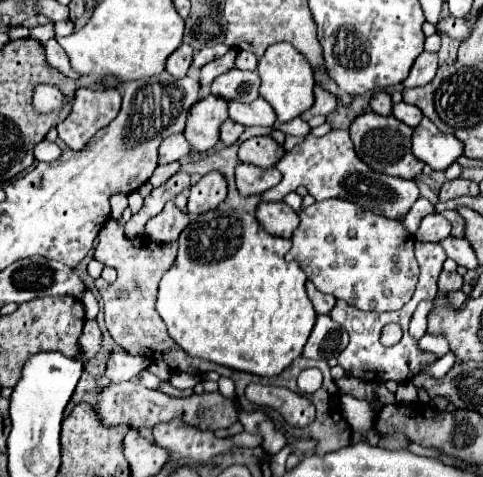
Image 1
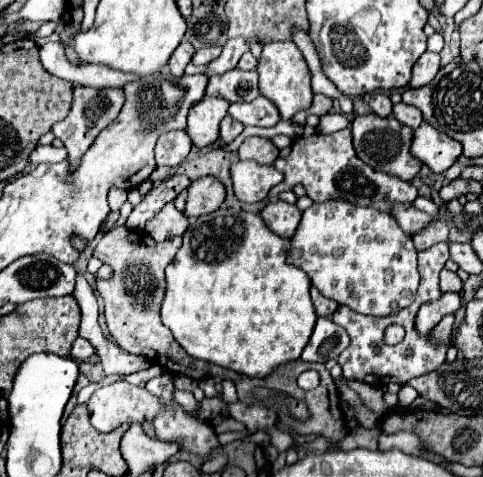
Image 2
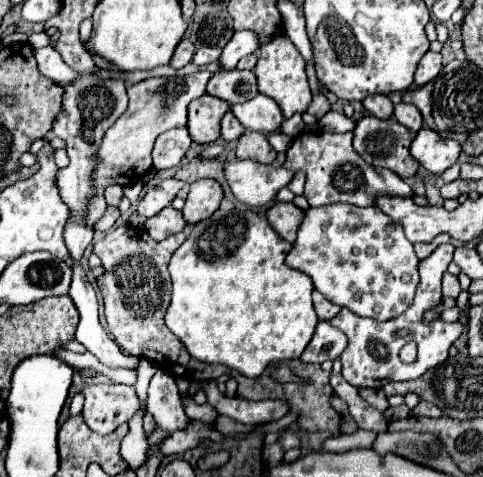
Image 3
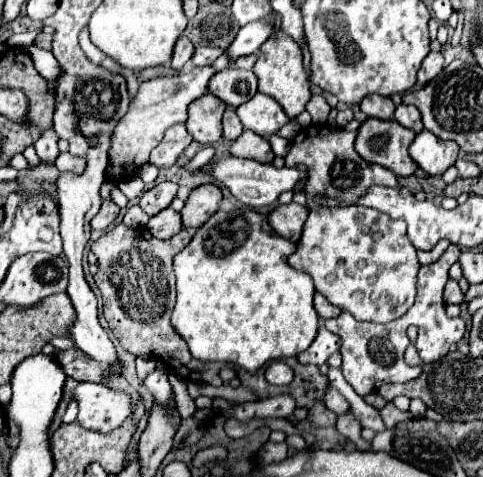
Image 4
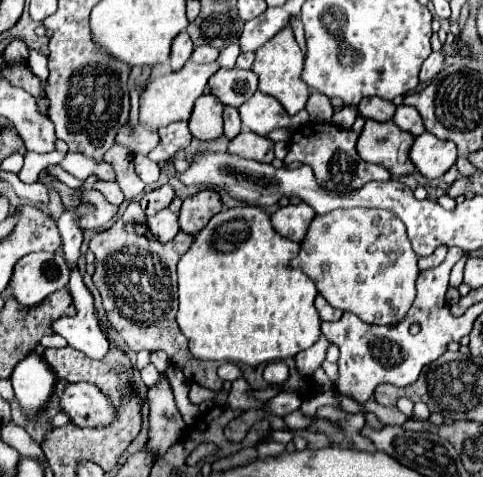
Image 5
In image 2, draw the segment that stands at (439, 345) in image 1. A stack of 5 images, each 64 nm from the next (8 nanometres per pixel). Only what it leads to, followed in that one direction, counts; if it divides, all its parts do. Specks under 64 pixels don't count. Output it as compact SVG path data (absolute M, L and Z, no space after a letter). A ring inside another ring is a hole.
M448 314L448 316L444 316L444 320L432 330L432 336L436 336L436 338L442 338L442 340L446 340L446 342L450 342L450 330L454 328L454 316L452 314Z

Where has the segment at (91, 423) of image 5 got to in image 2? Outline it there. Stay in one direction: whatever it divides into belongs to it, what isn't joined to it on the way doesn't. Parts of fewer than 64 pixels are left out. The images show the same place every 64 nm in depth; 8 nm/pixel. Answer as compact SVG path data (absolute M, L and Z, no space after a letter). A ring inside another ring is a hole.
M114 382L98 388L88 400L90 422L98 432L112 432L120 424L152 422L160 402L148 390L128 382Z

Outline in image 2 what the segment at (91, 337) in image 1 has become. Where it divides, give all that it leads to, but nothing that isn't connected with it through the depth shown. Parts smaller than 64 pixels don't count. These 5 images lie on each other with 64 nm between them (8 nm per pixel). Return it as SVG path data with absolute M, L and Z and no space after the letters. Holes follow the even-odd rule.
M78 337L75 340L71 349L72 356L79 359L86 359L94 353L92 345L86 339L81 337Z

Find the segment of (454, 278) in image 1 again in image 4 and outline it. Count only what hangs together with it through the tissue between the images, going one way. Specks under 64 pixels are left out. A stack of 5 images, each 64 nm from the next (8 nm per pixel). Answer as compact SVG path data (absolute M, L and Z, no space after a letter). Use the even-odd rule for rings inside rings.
M448 280L446 290L444 290L444 300L446 300L446 304L462 304L464 294L462 294L462 290L460 290L456 280Z

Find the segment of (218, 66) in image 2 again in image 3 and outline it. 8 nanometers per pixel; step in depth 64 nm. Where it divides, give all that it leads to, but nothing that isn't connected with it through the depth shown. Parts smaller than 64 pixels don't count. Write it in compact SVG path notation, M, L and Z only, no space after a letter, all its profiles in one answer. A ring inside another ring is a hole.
M252 30L236 32L232 36L232 40L224 46L224 52L220 56L222 68L226 68L226 70L236 68L240 58L244 58L248 54L254 54L258 48L260 48L260 38L258 38L256 32L252 32Z

